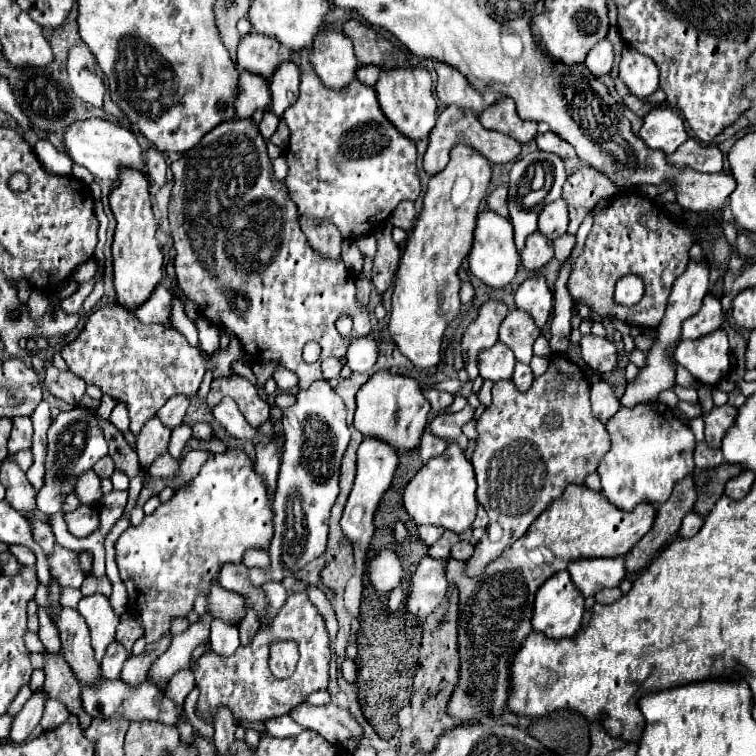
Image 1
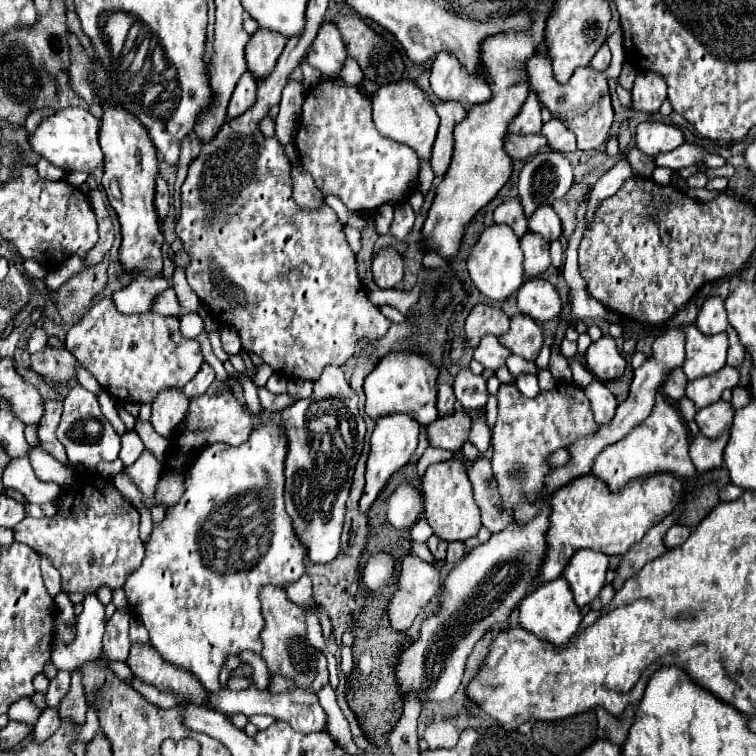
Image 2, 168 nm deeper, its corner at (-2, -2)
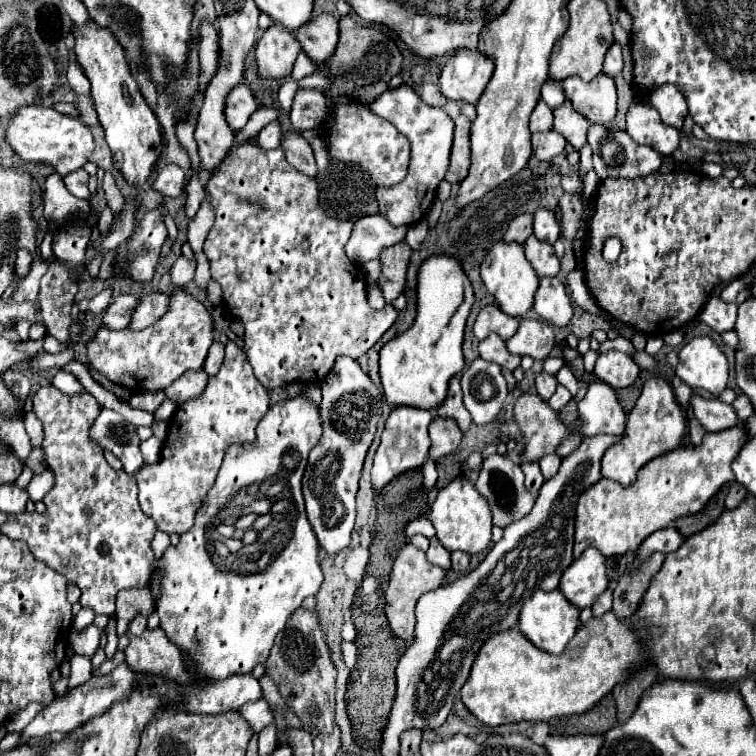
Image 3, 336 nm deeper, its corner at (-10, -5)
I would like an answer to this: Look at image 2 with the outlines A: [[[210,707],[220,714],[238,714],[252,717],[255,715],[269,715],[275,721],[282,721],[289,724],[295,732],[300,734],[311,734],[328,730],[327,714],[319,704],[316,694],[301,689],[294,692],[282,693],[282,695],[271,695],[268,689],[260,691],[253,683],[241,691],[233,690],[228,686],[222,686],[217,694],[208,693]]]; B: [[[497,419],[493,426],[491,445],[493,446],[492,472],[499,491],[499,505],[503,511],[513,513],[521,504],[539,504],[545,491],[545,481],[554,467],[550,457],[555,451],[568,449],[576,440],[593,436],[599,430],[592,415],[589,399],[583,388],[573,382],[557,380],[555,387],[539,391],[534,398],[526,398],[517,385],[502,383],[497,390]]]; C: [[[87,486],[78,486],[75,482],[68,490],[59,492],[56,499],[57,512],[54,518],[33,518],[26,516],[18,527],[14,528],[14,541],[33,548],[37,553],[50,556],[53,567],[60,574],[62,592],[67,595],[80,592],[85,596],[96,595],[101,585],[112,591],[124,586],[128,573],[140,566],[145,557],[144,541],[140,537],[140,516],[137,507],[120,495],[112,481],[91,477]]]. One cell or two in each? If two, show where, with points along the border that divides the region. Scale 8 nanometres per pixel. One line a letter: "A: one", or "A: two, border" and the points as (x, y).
A: one
B: one
C: one

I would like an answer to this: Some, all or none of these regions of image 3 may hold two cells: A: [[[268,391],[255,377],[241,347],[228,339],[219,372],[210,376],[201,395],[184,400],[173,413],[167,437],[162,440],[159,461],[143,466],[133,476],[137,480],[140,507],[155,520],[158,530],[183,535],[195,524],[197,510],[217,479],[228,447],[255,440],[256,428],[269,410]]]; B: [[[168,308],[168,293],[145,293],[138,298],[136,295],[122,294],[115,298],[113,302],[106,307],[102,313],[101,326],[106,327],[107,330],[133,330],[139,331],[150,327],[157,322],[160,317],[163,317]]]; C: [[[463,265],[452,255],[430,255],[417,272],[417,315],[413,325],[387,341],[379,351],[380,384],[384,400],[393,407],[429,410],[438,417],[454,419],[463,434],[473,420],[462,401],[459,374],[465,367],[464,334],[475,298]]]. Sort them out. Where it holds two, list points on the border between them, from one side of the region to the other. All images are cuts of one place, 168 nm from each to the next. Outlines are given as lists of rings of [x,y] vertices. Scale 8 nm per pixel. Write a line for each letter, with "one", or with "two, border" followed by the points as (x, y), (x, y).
A: one
B: two, border (140, 298), (131, 312), (126, 327)
C: two, border (455, 376), (449, 380), (446, 394), (435, 409), (435, 412)

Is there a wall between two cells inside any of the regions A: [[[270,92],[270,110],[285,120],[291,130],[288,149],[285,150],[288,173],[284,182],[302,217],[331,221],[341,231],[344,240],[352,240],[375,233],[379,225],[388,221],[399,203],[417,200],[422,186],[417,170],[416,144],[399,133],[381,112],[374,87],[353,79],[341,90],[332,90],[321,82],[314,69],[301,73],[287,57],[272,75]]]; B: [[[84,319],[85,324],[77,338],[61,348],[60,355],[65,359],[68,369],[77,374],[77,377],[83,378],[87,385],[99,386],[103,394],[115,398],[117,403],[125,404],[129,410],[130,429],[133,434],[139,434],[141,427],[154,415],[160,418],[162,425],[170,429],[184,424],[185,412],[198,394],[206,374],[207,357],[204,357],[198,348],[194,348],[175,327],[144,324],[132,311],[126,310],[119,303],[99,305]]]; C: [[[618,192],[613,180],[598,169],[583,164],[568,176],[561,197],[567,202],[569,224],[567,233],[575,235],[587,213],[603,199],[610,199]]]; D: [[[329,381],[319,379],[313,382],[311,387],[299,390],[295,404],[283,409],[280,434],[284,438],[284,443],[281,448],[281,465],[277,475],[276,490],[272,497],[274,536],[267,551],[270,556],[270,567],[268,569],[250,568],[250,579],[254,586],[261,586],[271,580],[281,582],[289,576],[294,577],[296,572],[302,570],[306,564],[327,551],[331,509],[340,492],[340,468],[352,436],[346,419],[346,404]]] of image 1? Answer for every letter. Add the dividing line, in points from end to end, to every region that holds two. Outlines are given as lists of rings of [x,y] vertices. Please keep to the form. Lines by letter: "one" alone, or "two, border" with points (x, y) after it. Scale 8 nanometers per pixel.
A: two, border (300, 72), (299, 92), (294, 102), (281, 115), (282, 118)
B: two, border (191, 399), (180, 393), (176, 394), (156, 414)
C: one
D: one

